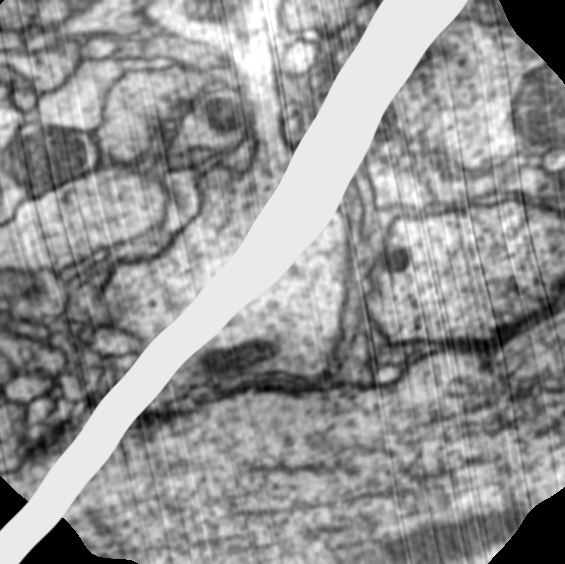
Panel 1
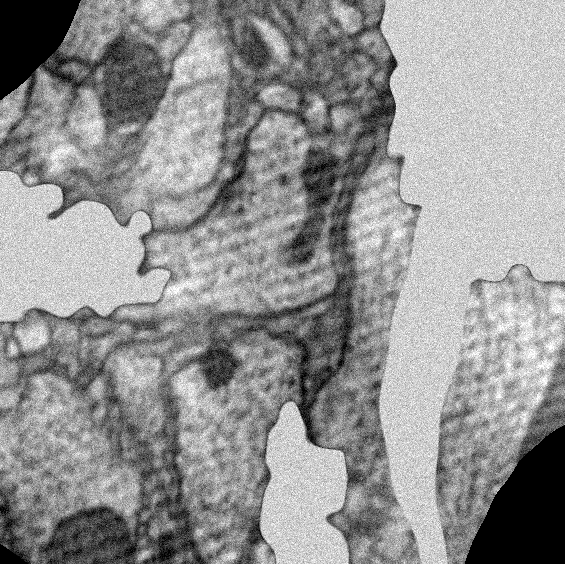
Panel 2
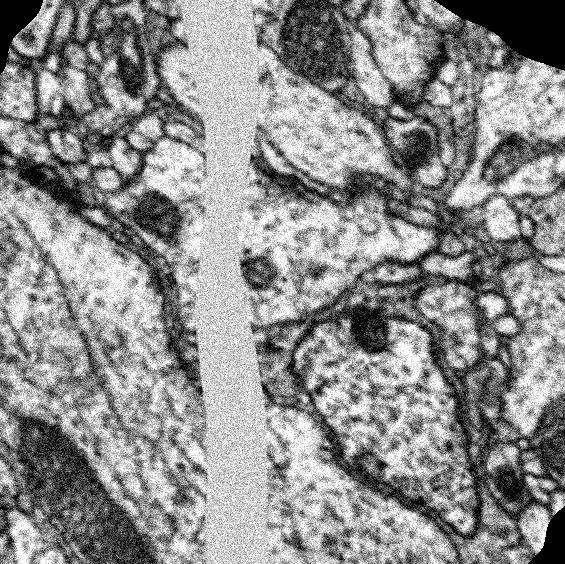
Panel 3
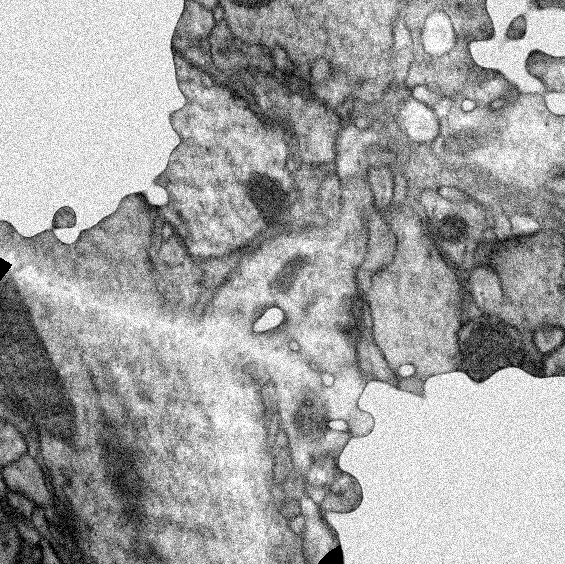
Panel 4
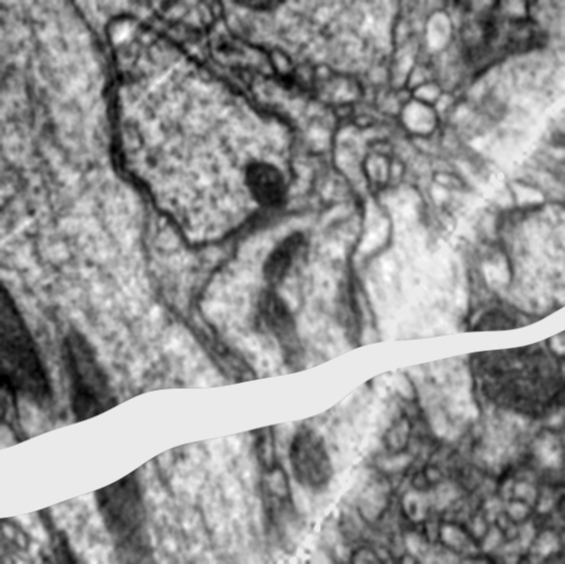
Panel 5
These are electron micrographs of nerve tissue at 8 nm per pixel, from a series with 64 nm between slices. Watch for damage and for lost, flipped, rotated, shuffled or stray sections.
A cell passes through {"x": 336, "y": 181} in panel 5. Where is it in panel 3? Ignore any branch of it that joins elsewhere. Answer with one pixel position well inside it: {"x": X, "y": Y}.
{"x": 388, "y": 271}

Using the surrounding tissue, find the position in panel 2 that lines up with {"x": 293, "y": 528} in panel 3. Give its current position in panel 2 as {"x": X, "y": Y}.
{"x": 440, "y": 486}

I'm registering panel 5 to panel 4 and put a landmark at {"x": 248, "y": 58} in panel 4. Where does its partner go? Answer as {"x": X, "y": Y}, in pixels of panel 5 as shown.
{"x": 248, "y": 59}

